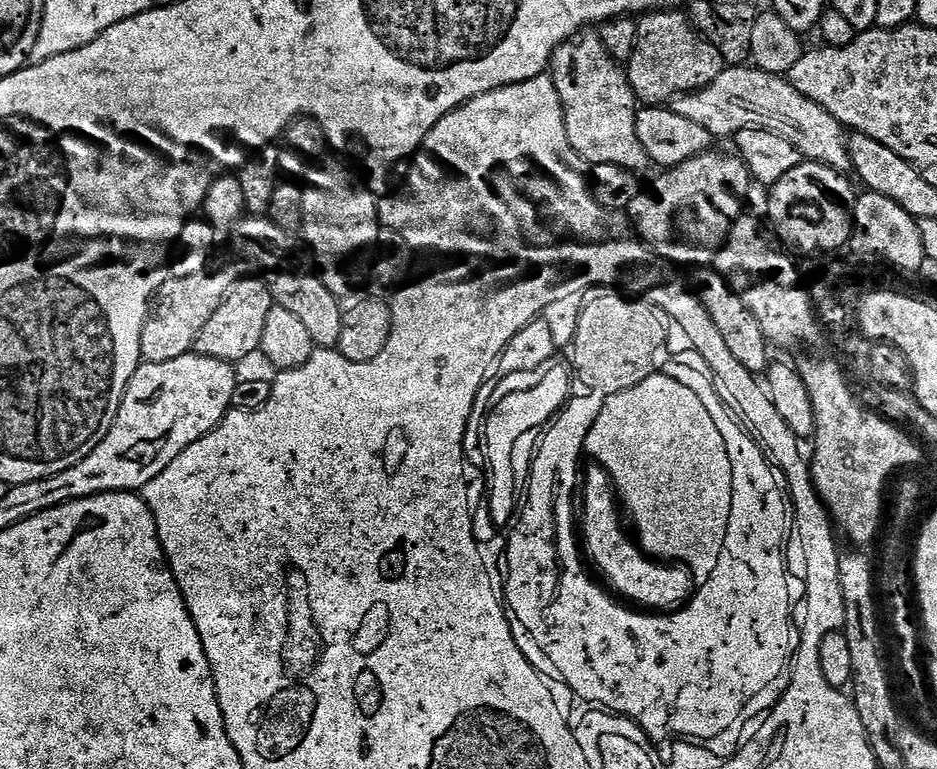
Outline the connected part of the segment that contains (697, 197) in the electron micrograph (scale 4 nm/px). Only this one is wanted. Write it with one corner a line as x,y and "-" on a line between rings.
716,151
703,152
661,171
652,189
649,192
648,189
641,190
626,210
633,232
669,265
711,265
716,259
716,251
728,239
732,223
742,215
740,207
750,185
748,168
731,151

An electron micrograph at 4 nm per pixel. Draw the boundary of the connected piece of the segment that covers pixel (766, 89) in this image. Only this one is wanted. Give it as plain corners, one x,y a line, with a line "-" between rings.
728,66
710,86
677,96
670,107
674,114
682,114
682,118
690,118
690,122
704,127
713,138
732,138
747,128
770,130
794,142
805,161
825,164
842,173
849,171
848,136
844,125
837,122
834,114
822,110
818,102
810,102
810,98
798,94
784,76
771,76
755,66

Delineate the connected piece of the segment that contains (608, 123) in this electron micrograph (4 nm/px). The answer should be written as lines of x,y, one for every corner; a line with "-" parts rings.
585,30
576,32
562,46
556,48
552,55
550,75
554,86
558,90
558,98
562,102
562,114
566,126
566,138
570,138
570,146
580,155
581,161
595,166
602,162
614,162
614,166
626,166
631,172
644,174
647,168
653,167
653,162
638,142
638,130
636,129
636,114
638,101
634,90
628,81
625,65
615,60
602,46
602,38
599,31

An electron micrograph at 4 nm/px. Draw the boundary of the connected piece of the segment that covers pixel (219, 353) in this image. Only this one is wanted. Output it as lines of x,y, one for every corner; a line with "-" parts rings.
259,278
251,279
237,279
236,285
232,287
230,294
222,302
222,306
218,306
218,311
210,317
210,322
206,322
206,327
198,333
195,355
218,358
236,366
239,365
239,360
252,355
255,357
259,353
266,318
274,307
274,301
270,290

